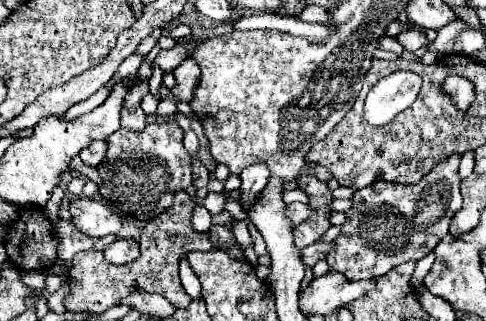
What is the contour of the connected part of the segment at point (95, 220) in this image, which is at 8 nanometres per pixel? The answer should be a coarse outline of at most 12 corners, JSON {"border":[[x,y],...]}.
{"border":[[95,199],[71,201],[73,225],[89,237],[119,233],[123,217]]}

